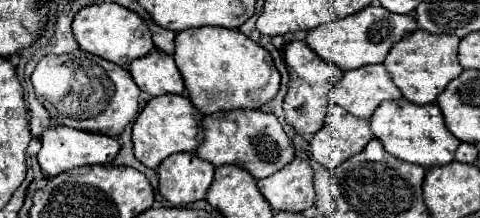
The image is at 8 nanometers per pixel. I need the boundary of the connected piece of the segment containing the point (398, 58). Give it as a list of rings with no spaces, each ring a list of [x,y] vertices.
[[[416,29],[390,49],[384,67],[408,101],[426,105],[436,101],[444,87],[464,71],[458,63],[458,43],[460,39],[452,35],[432,35],[424,29]]]

